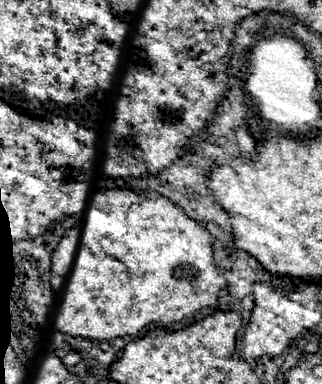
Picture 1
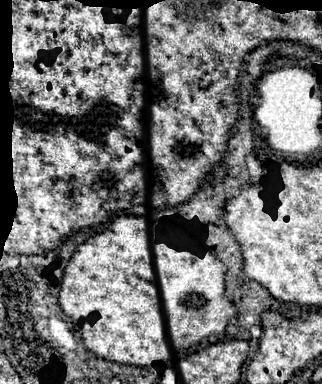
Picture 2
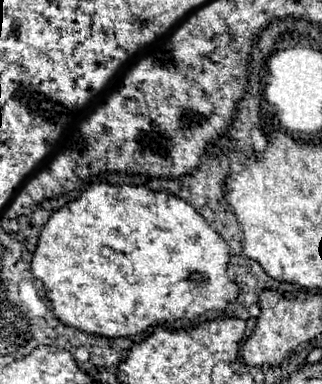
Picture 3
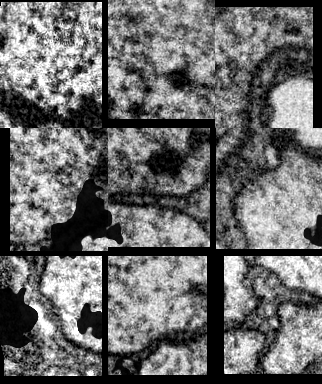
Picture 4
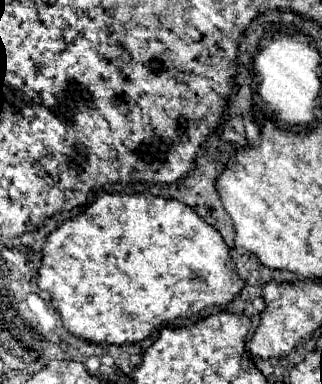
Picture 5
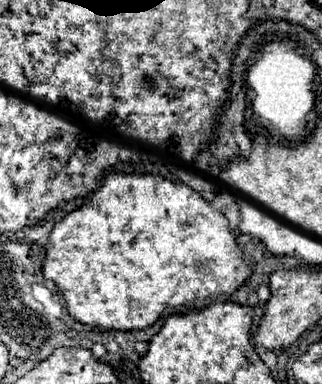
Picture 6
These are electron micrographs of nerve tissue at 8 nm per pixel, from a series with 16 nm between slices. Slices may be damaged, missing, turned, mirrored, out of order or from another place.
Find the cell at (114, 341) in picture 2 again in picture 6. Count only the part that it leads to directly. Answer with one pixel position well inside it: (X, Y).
(142, 247)

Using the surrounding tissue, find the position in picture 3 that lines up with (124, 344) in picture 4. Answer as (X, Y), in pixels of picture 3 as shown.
(118, 326)

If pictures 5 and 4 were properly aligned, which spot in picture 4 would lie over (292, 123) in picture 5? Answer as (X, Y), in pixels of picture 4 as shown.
(311, 146)

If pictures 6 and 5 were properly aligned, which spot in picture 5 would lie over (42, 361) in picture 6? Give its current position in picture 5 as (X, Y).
(36, 373)

